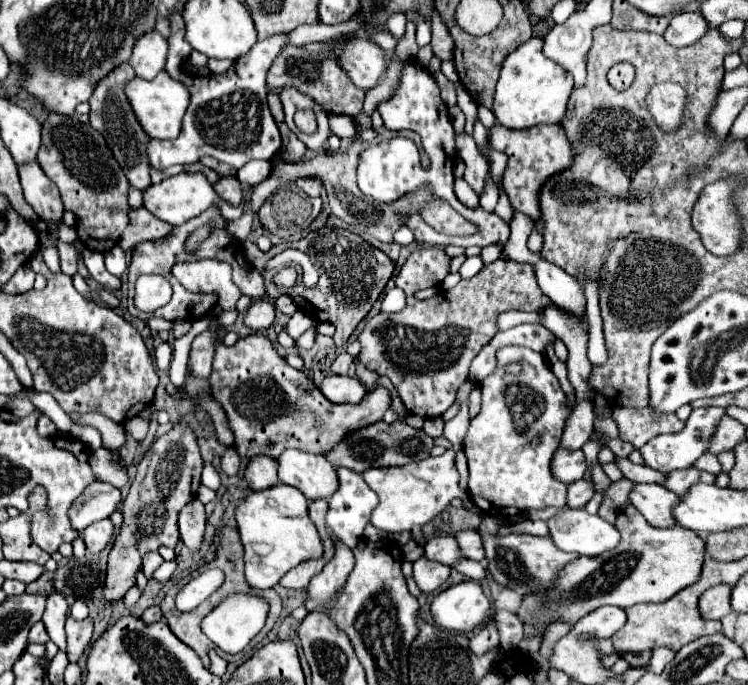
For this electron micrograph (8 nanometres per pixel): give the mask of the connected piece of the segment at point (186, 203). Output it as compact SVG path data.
M180 173L180 175L174 175L174 177L168 177L168 179L164 179L162 183L158 183L158 185L150 185L146 191L144 191L144 201L142 201L142 205L154 215L154 217L158 217L160 221L166 221L166 223L170 223L170 225L182 225L182 223L186 223L188 219L192 219L192 217L196 217L196 215L200 215L202 211L206 211L210 205L214 205L214 203L218 203L220 205L220 209L222 209L222 213L224 213L224 217L228 219L228 221L238 221L240 217L242 217L242 209L240 207L230 207L230 205L226 205L222 199L218 199L218 195L214 193L214 189L212 189L212 185L208 183L208 179L202 175L202 173L194 173L194 175L186 175L186 173Z

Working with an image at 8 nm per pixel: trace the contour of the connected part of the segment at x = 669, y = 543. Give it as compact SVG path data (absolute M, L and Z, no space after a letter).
M630 503L620 507L616 529L622 535L616 549L602 553L600 557L578 557L560 573L552 593L524 597L518 615L544 633L544 627L554 619L576 623L602 605L630 607L646 601L666 601L700 579L706 551L704 541L696 533L682 527L652 527Z

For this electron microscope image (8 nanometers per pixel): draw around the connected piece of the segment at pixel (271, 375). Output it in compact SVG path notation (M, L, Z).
M260 333L246 335L232 347L226 347L220 337L216 337L214 349L210 387L228 415L236 435L234 447L246 459L258 453L278 459L288 447L324 453L348 431L380 421L392 403L390 391L382 387L368 391L360 405L330 403L320 395L318 387L308 381L304 371L292 369L284 357L278 355L274 343Z

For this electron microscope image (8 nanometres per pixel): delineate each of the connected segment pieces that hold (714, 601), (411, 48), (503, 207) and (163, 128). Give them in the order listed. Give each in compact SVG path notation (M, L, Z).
M716 585L716 587L706 589L700 595L700 605L698 605L700 617L706 621L716 621L716 619L722 619L724 615L728 615L732 611L730 591L732 591L730 585Z
M408 21L408 23L406 23L406 33L398 39L398 45L396 45L396 55L398 55L402 61L416 59L418 45L416 45L414 33L416 33L416 25L414 25L414 21Z
M502 191L502 195L500 195L500 203L498 203L498 207L496 207L496 215L498 215L498 217L502 217L506 223L510 223L510 221L512 221L514 211L512 211L512 207L510 207L510 203L508 203L508 199L506 199L506 193L504 193L504 191Z
M158 73L152 81L134 77L124 87L124 93L132 105L132 111L136 113L136 119L140 121L142 129L146 131L150 139L176 139L178 137L180 121L190 101L188 89L180 81L174 81L168 73Z

